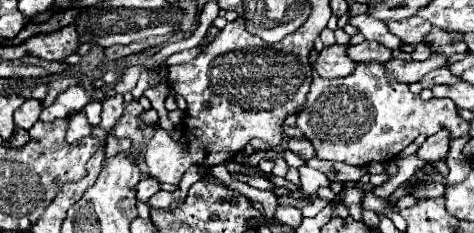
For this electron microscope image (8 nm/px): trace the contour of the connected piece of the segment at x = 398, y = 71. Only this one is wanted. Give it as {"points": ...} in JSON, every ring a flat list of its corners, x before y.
{"points":[[432,54,424,62,404,62,404,60,394,60,392,58,384,64,384,68,386,68,388,76,396,78,396,82,412,84,412,82,418,82,424,74,428,74,436,66,446,66,446,60,448,60,446,56,438,56,438,54]]}

